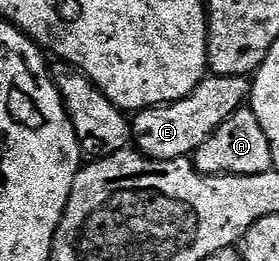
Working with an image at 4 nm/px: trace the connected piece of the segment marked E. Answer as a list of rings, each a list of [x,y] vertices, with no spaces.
[[[215,74],[203,78],[191,94],[184,96],[184,100],[137,111],[132,118],[132,134],[138,153],[156,160],[176,160],[193,155],[200,144],[224,124],[224,120],[247,105],[251,85],[249,77],[229,78]]]

